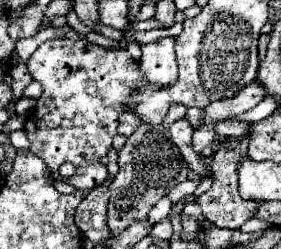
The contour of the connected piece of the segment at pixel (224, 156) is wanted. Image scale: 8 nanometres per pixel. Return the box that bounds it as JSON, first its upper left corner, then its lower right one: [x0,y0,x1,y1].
[199,136,257,230]

